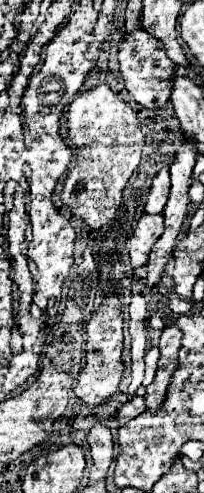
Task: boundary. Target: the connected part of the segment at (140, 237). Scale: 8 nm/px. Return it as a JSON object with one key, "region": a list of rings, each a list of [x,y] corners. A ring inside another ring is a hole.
{"region":[[[145,214],[139,220],[135,234],[131,238],[131,268],[133,270],[147,264],[149,252],[161,234],[163,234],[163,216]]]}

